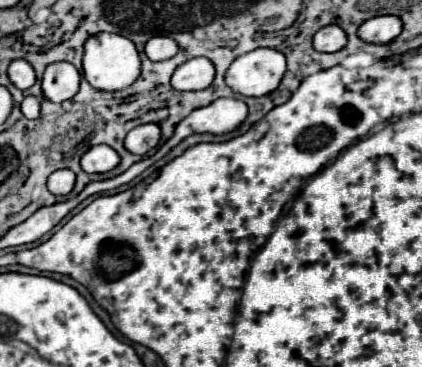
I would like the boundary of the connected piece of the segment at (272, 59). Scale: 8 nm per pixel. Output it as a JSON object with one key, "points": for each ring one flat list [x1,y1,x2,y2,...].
{"points":[[254,49,234,59,226,71,226,83,244,97,272,93,286,73,286,57,276,49]]}

